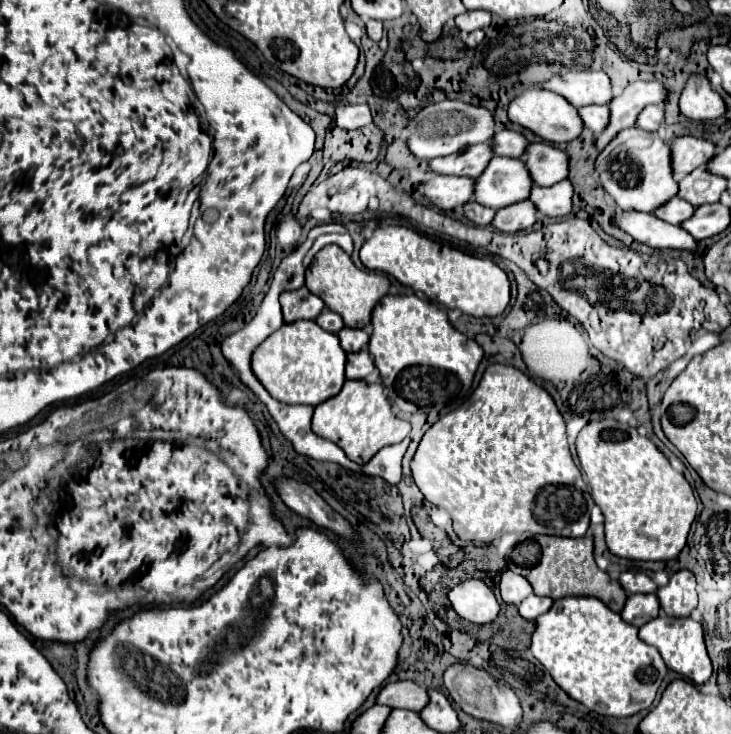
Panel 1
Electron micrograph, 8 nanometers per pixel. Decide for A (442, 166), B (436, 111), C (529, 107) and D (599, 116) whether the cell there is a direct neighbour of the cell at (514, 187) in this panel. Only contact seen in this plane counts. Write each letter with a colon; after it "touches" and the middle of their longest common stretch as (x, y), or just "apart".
A: touches (484, 167)
B: apart
C: apart
D: apart

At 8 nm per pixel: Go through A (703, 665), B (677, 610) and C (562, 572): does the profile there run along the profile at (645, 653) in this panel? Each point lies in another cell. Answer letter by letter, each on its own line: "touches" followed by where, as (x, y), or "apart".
A: touches (653, 647)
B: apart
C: touches (590, 596)

